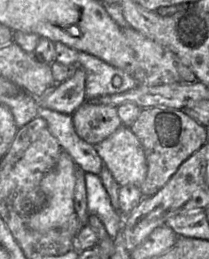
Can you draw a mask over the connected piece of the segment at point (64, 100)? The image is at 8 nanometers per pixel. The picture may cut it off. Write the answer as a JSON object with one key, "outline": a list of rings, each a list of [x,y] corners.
{"outline":[[[78,66],[75,74],[47,93],[34,96],[38,107],[72,115],[86,101],[86,72]]]}

